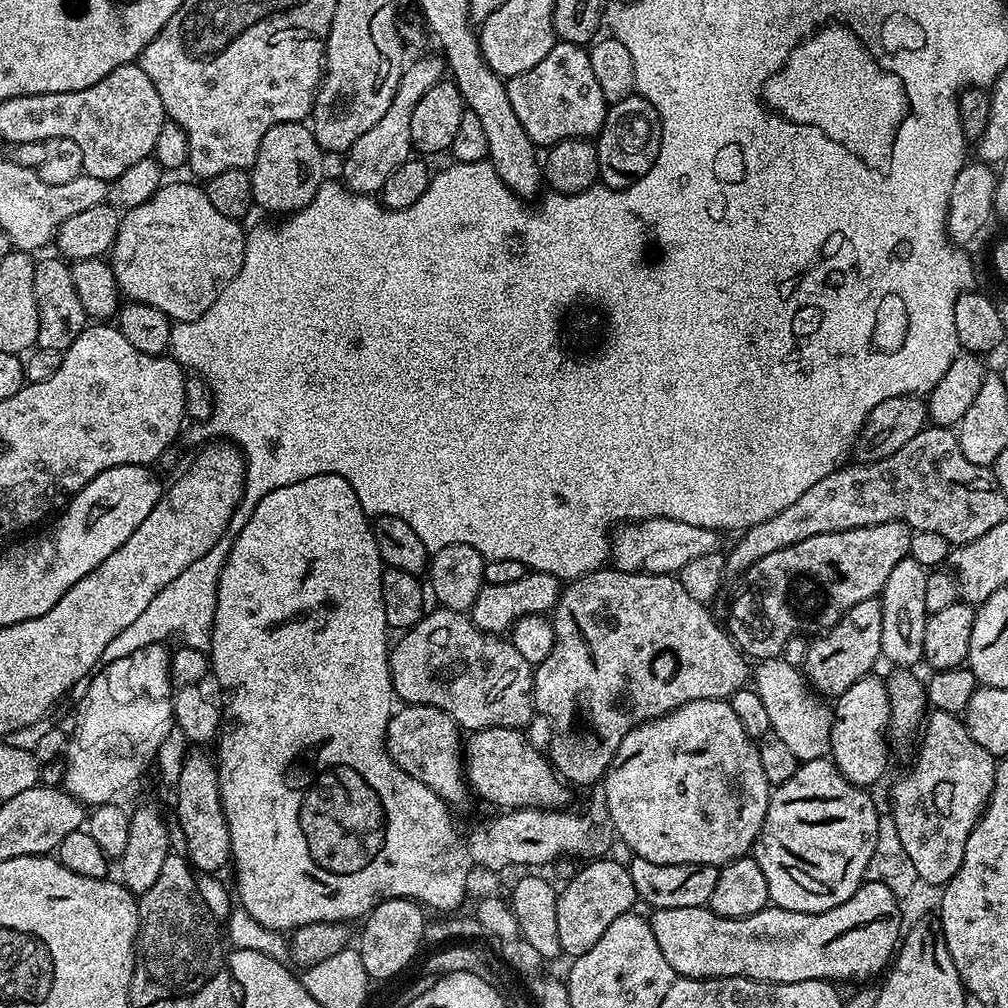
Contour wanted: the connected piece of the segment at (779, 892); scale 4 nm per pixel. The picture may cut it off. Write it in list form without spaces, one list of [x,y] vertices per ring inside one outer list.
[[[828,758],[801,763],[796,769],[794,778],[786,778],[786,782],[777,784],[771,789],[766,818],[762,822],[762,830],[754,845],[754,858],[758,866],[762,866],[762,874],[766,874],[768,899],[775,907],[795,912],[825,912],[834,906],[842,906],[842,902],[846,902],[846,898],[853,896],[861,884],[865,883],[870,858],[873,857],[875,846],[878,845],[879,820],[882,812],[881,809],[876,809],[875,802],[864,792],[867,791],[859,784],[851,784]]]

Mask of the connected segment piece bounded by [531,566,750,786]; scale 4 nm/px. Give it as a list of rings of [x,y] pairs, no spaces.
[[[605,566],[598,572],[591,572],[585,576],[579,576],[577,580],[565,583],[563,585],[560,597],[556,600],[556,607],[552,609],[550,613],[550,619],[552,621],[552,629],[554,630],[554,650],[550,650],[549,656],[545,658],[541,664],[535,665],[532,674],[532,702],[537,713],[540,712],[545,716],[546,719],[552,723],[552,728],[556,731],[556,737],[548,744],[548,749],[546,748],[546,755],[556,771],[556,775],[560,777],[561,780],[567,782],[569,785],[575,786],[575,784],[586,784],[586,786],[595,785],[597,782],[603,781],[604,774],[607,772],[608,767],[612,765],[612,759],[614,754],[618,750],[618,746],[622,742],[622,738],[626,738],[626,734],[630,734],[630,730],[634,730],[640,724],[645,724],[647,720],[656,720],[660,716],[664,716],[668,712],[673,712],[675,708],[681,708],[686,702],[694,702],[695,700],[723,700],[729,696],[734,695],[739,688],[745,687],[750,680],[750,664],[747,659],[742,655],[739,648],[736,647],[732,642],[731,636],[728,635],[727,631],[722,627],[718,621],[714,620],[709,609],[703,604],[699,604],[694,598],[690,598],[690,594],[686,594],[686,590],[682,586],[682,582],[675,575],[669,574],[666,576],[659,576],[658,574],[646,574],[645,572],[620,572],[615,566]]]

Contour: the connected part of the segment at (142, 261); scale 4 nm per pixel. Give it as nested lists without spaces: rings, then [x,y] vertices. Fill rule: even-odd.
[[[165,182],[151,198],[142,202],[142,206],[134,206],[134,210],[121,215],[110,253],[116,287],[128,300],[158,306],[158,310],[162,310],[173,322],[197,320],[210,310],[210,306],[214,306],[214,298],[218,298],[238,270],[242,270],[246,232],[240,227],[241,221],[226,218],[226,214],[214,210],[203,187]]]

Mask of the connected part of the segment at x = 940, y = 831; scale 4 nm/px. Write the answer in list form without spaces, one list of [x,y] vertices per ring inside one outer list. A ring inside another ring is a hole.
[[[929,711],[919,744],[912,769],[892,784],[890,815],[898,828],[902,850],[914,862],[917,881],[943,886],[962,866],[966,838],[992,797],[998,760],[970,738],[968,727],[954,712]]]

